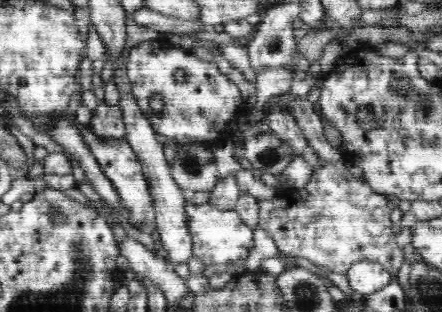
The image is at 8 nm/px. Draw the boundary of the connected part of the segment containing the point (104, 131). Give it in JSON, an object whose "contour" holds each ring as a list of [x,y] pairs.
{"contour":[[[99,102],[90,121],[94,132],[103,138],[124,138],[126,136],[122,106]]]}

